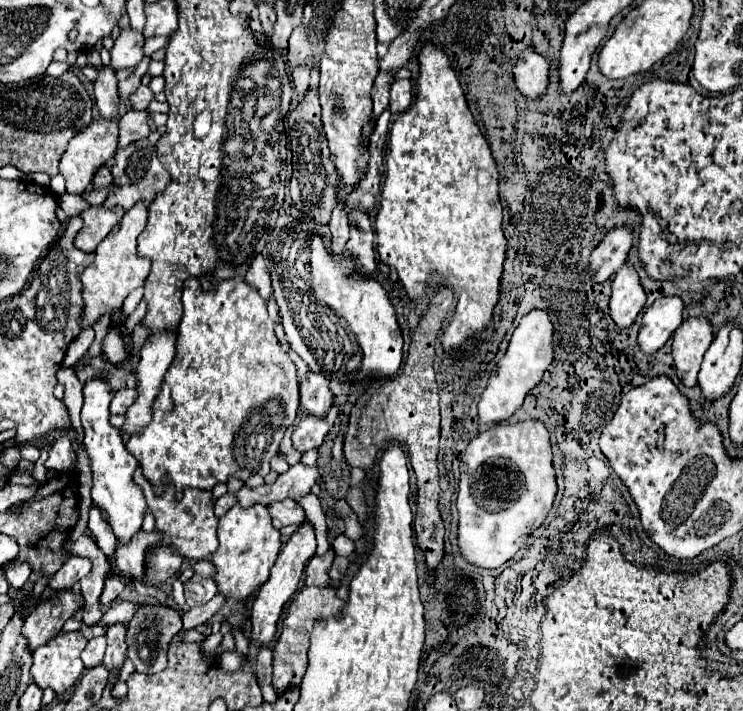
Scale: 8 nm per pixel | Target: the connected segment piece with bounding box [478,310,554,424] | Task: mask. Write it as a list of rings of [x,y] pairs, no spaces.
[[[532,310],[520,320],[518,328],[510,338],[504,358],[496,364],[496,376],[488,380],[488,386],[480,396],[478,402],[480,424],[504,422],[522,406],[526,394],[542,380],[546,368],[552,364],[552,350],[554,350],[552,334],[554,332],[552,332],[550,316],[544,310]]]

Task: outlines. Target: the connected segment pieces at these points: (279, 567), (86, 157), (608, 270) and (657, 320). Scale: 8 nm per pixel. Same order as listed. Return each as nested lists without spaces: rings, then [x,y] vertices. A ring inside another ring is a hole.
[[[304,520],[298,530],[290,536],[290,540],[286,542],[286,546],[280,550],[280,556],[276,560],[276,564],[272,566],[270,570],[270,578],[266,584],[262,584],[254,604],[252,604],[252,610],[250,610],[250,618],[252,618],[252,642],[254,644],[270,644],[274,634],[276,634],[276,622],[282,614],[282,608],[284,604],[290,600],[290,596],[296,592],[296,586],[298,586],[298,580],[302,576],[302,570],[306,566],[306,562],[314,556],[316,552],[316,538],[314,538],[314,526],[312,522]]]
[[[94,118],[82,132],[78,132],[70,142],[60,160],[60,174],[66,178],[66,192],[82,194],[86,186],[92,182],[96,170],[102,164],[108,164],[118,150],[118,124],[104,118]]]
[[[626,226],[608,232],[588,258],[586,270],[592,274],[594,284],[606,282],[612,274],[616,274],[618,268],[626,262],[630,248],[632,248],[632,232]]]
[[[662,296],[646,310],[638,332],[638,346],[644,354],[654,354],[666,344],[666,340],[682,324],[682,310],[684,304],[678,296]]]

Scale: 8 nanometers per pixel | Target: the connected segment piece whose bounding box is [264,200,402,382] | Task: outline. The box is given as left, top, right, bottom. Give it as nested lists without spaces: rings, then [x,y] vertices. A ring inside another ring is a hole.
[[[284,200],[282,208],[280,208],[280,220],[276,224],[276,228],[272,228],[272,232],[268,234],[268,244],[264,248],[264,256],[268,260],[268,270],[270,270],[270,278],[272,278],[272,288],[274,288],[274,298],[280,310],[280,324],[286,336],[286,342],[294,348],[294,352],[310,364],[312,370],[316,372],[336,372],[338,380],[344,382],[356,382],[356,380],[368,380],[368,376],[372,376],[376,372],[376,376],[392,376],[394,372],[400,372],[402,366],[402,334],[398,328],[398,320],[396,320],[396,312],[392,308],[392,302],[388,298],[388,292],[374,280],[374,278],[366,278],[362,274],[356,272],[354,262],[348,256],[334,256],[324,248],[324,234],[306,234],[304,238],[304,210],[298,208],[298,204],[294,204],[292,200]]]

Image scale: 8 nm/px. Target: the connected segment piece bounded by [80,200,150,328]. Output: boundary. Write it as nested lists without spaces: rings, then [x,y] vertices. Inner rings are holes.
[[[140,200],[132,208],[128,208],[122,220],[112,228],[112,232],[100,242],[94,252],[94,262],[82,272],[82,298],[84,298],[84,314],[80,318],[80,326],[92,326],[104,312],[118,312],[126,300],[126,296],[144,284],[150,272],[150,260],[138,254],[138,236],[144,230],[144,220],[148,216],[146,204]]]

